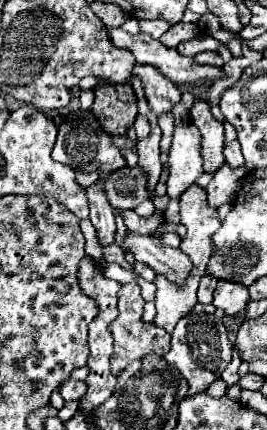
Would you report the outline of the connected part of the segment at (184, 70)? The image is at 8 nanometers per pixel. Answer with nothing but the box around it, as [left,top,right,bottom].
[110,29,226,85]

